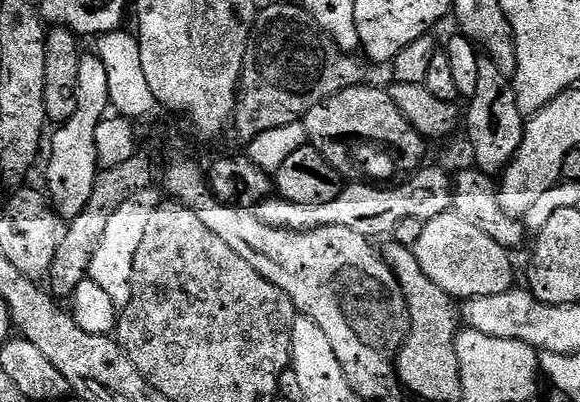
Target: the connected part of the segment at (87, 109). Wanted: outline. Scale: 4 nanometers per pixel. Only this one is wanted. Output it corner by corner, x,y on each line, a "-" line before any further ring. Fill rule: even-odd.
95,54
82,55
79,62
79,83
75,90
75,114
56,129
53,141
48,141
49,173
45,180
49,183
47,195
57,213
62,218
78,216
91,198
95,178
99,171
97,151
95,150
95,130
99,122
106,119
110,111
107,69

